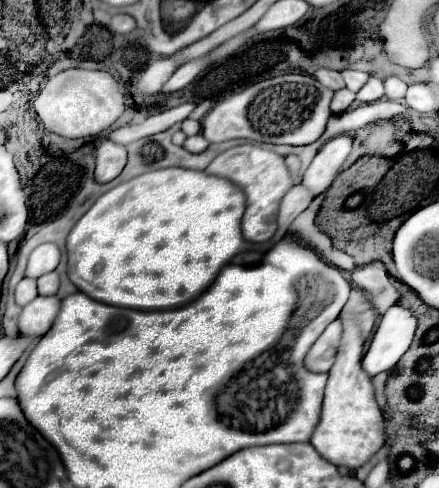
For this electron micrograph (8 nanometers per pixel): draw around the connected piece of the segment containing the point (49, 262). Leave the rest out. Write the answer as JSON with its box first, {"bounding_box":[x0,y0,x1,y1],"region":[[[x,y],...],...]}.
{"bounding_box":[27,243,61,277],"region":[[[45,243],[39,245],[31,257],[29,257],[29,265],[27,265],[27,277],[41,277],[43,273],[55,271],[57,265],[61,261],[61,251],[55,243]]]}

